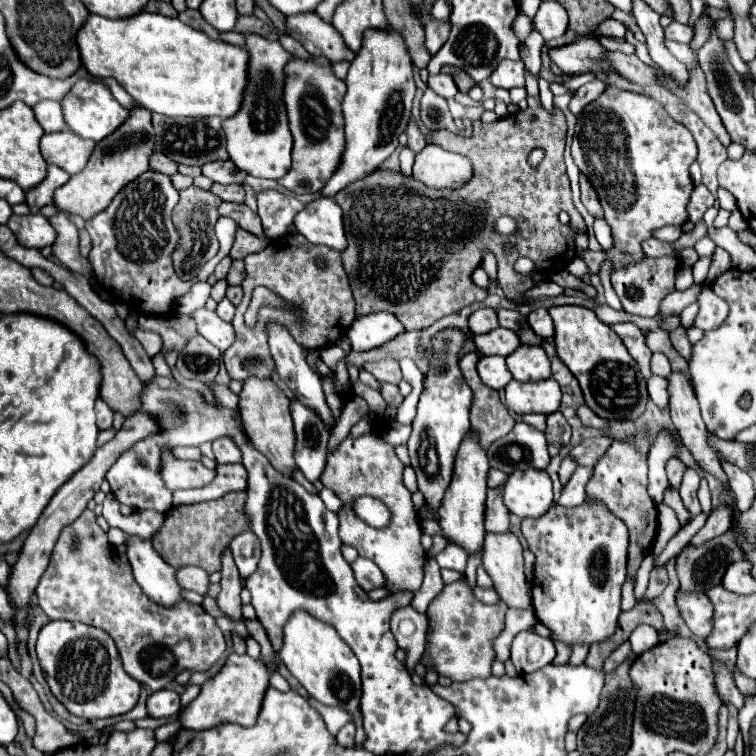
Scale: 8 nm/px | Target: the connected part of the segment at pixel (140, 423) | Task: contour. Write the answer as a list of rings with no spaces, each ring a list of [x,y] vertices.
[[[133,414],[133,416],[125,418],[123,428],[115,434],[115,438],[113,438],[111,442],[99,446],[99,448],[95,450],[95,454],[91,456],[91,460],[89,460],[79,472],[75,472],[75,474],[71,476],[71,480],[67,480],[67,484],[65,484],[61,490],[57,490],[57,494],[51,498],[51,502],[49,502],[49,506],[43,510],[39,522],[37,522],[37,524],[33,526],[33,530],[29,532],[27,540],[25,540],[21,552],[19,552],[17,562],[11,566],[11,574],[9,574],[9,580],[7,580],[7,586],[5,586],[5,592],[7,592],[7,596],[9,596],[9,604],[13,604],[13,626],[15,626],[15,628],[25,628],[25,626],[27,626],[27,616],[29,616],[29,608],[31,608],[31,600],[33,600],[35,588],[37,588],[37,584],[39,584],[39,580],[41,580],[41,576],[43,576],[43,572],[45,572],[45,568],[47,568],[47,564],[49,564],[49,556],[51,556],[53,546],[55,546],[55,542],[57,542],[57,538],[59,538],[61,528],[73,524],[73,522],[79,518],[79,514],[87,508],[87,502],[89,502],[89,500],[95,496],[95,492],[99,490],[99,486],[101,486],[107,470],[111,468],[111,464],[113,464],[127,448],[131,448],[135,442],[139,442],[139,440],[145,438],[145,436],[155,434],[157,430],[159,430],[159,428],[157,428],[157,424],[155,424],[155,420],[153,420],[151,416]]]

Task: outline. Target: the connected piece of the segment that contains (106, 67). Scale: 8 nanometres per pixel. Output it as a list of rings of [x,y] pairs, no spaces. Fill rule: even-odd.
[[[139,12],[129,18],[103,18],[89,14],[77,32],[77,46],[81,52],[81,64],[95,78],[115,78],[135,102],[149,112],[165,116],[233,116],[243,98],[247,84],[247,60],[249,54],[241,46],[211,40],[203,32],[185,26],[179,18],[167,18],[163,14]]]

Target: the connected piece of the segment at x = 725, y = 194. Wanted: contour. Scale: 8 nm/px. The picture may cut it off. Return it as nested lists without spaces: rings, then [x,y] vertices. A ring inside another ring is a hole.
[[[721,187],[718,188],[717,200],[719,202],[719,206],[723,209],[726,209],[730,212],[737,209],[737,202],[735,197],[724,188],[721,188]]]

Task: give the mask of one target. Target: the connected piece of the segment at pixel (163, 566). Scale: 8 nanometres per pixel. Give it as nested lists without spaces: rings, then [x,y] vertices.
[[[129,536],[125,540],[125,546],[135,580],[139,582],[143,592],[153,602],[163,606],[181,602],[181,586],[175,580],[177,570],[159,556],[159,552],[153,548],[153,542],[139,536]]]

